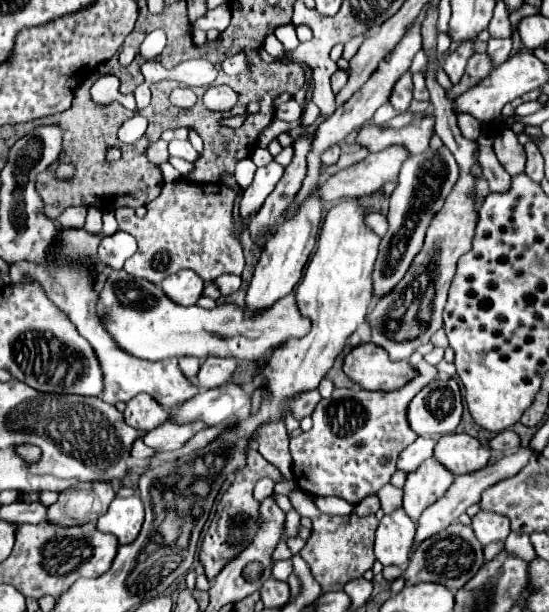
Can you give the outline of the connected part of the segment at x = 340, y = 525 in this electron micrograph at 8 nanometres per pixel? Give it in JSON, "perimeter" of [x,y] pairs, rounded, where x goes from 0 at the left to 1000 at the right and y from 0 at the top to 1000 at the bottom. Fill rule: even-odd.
{"perimeter":[[[545,799],[526,806],[526,819],[545,842],[563,842],[563,848],[570,851],[566,877],[556,887],[556,894],[545,900],[545,907],[559,917],[559,923],[566,930],[566,940],[574,946],[581,946],[581,953],[588,959],[588,969],[621,966],[632,949],[639,949],[647,943],[658,943],[668,930],[679,926],[679,920],[683,920],[679,877],[683,877],[683,864],[687,864],[687,855],[690,855],[683,842],[668,842],[668,845],[654,845],[647,838],[628,842],[628,845],[592,842],[574,828],[566,809],[552,806]]]}

